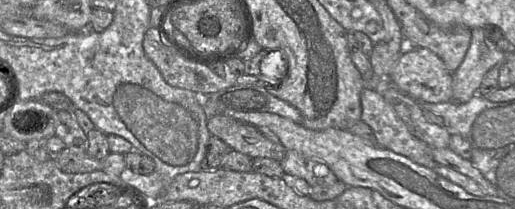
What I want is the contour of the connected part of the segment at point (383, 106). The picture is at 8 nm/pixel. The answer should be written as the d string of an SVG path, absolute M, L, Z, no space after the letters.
M366 86L361 93L361 121L371 127L377 145L404 155L432 170L438 165L431 154L432 148L415 137L393 106L377 91Z

